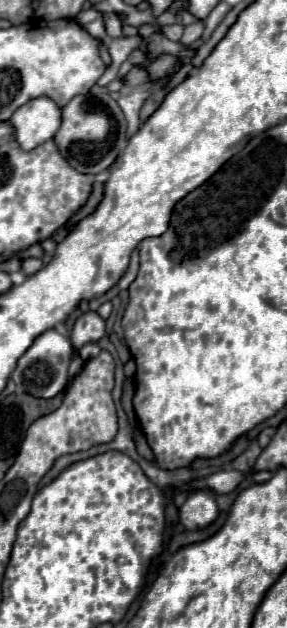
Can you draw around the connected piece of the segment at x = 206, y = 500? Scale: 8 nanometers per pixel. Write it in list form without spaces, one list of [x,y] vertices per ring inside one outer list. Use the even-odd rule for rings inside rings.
[[[193,489],[179,509],[179,521],[191,531],[207,527],[217,519],[217,515],[219,509],[215,497],[203,489]]]

